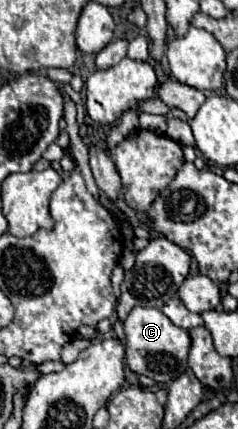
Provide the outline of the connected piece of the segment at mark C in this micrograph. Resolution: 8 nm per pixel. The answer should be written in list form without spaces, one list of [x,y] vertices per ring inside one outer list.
[[[136,307],[124,319],[124,347],[126,347],[126,363],[128,367],[138,373],[154,379],[160,385],[168,385],[176,377],[180,377],[188,369],[188,349],[190,337],[188,331],[176,327],[160,309],[150,307]]]

